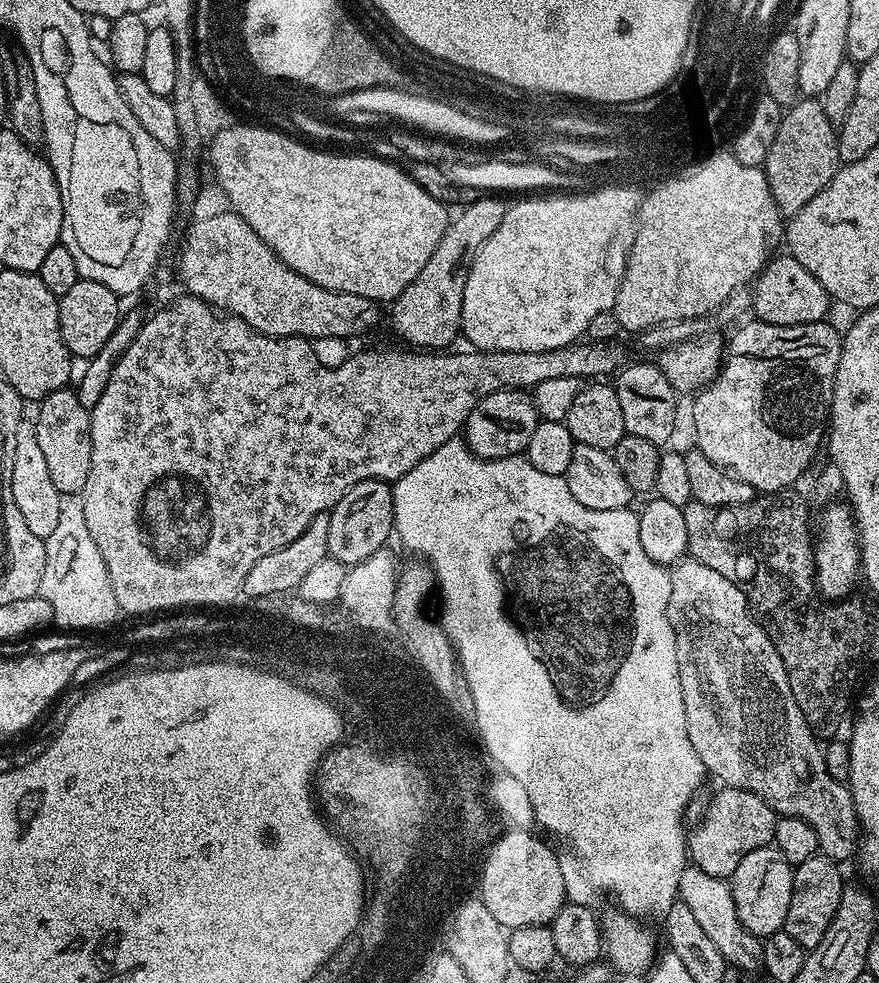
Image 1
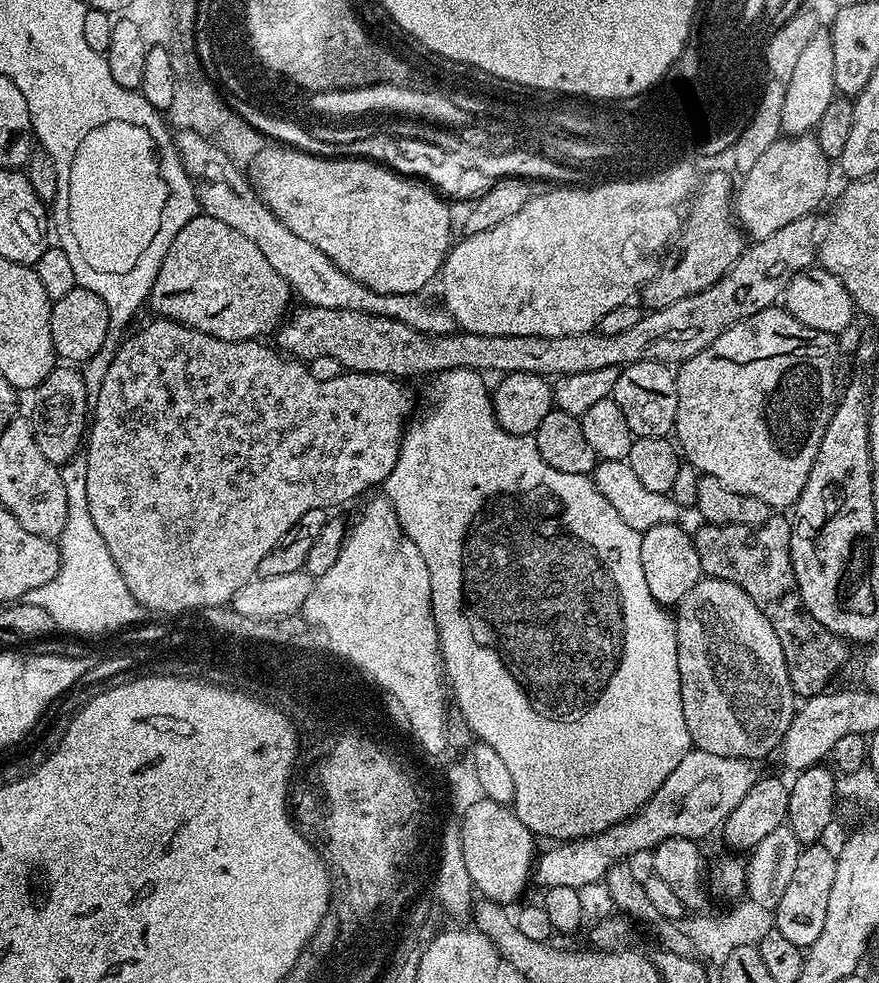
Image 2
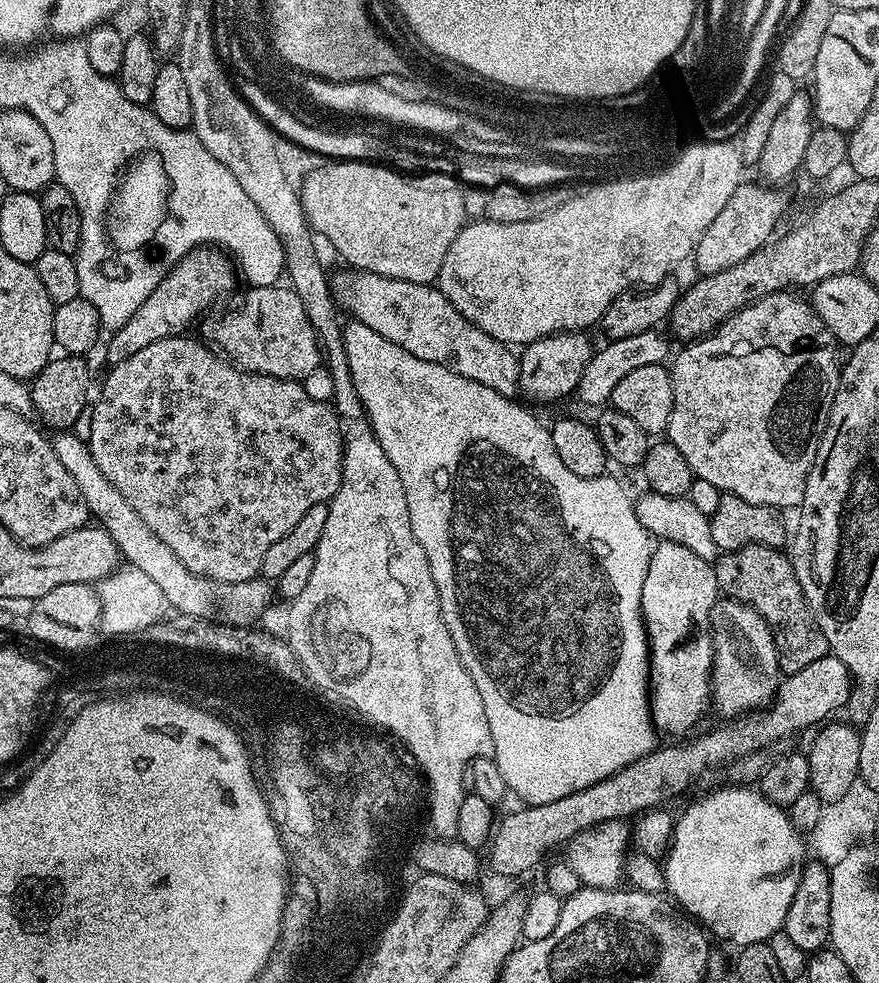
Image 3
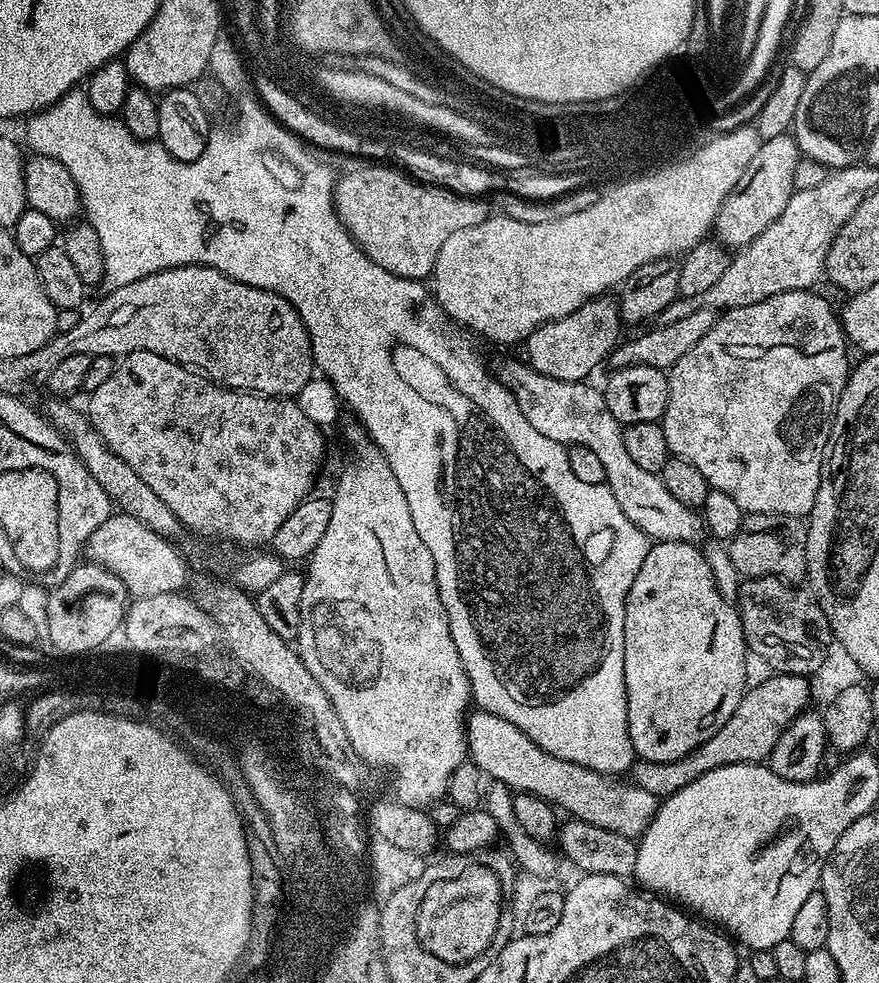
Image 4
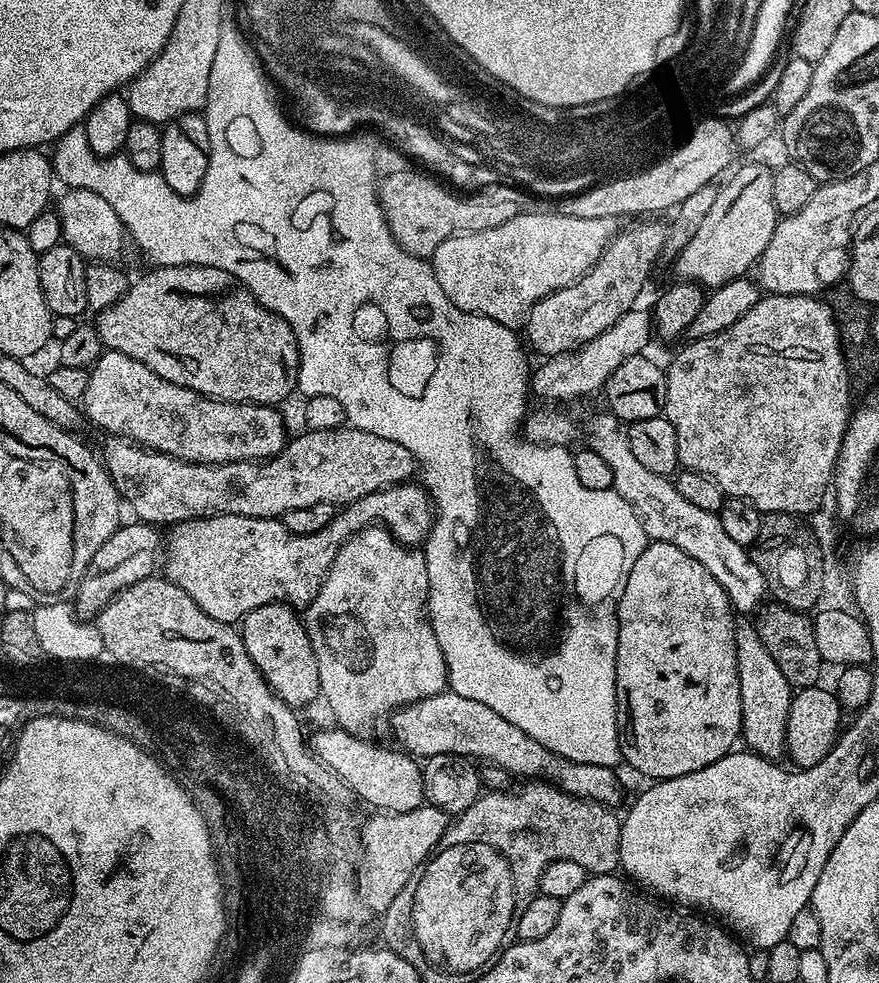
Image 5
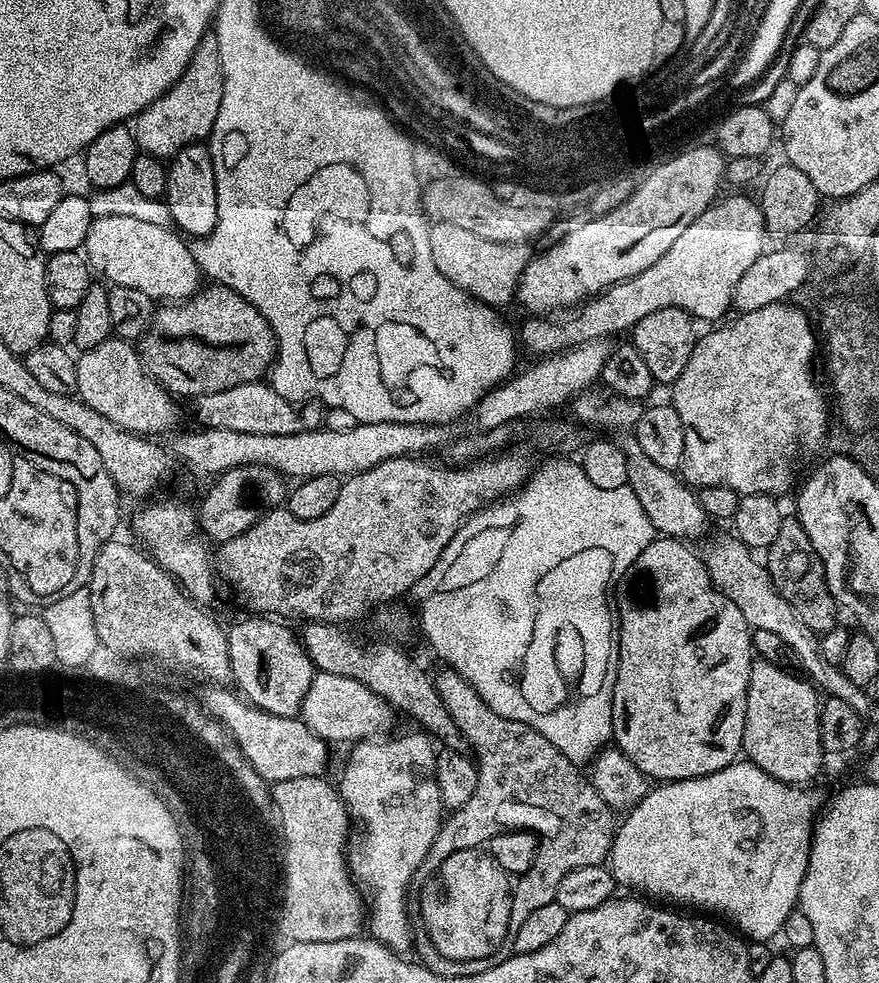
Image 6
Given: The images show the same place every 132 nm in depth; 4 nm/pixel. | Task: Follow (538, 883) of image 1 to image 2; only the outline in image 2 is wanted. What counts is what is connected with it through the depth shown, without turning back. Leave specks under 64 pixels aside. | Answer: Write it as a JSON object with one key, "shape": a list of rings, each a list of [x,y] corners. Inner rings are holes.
{"shape":[[[487,798],[476,802],[466,812],[462,829],[464,833],[460,837],[464,845],[460,849],[466,853],[466,870],[470,870],[473,889],[483,899],[493,900],[495,904],[515,905],[515,900],[523,894],[528,880],[530,884],[534,876],[534,861],[538,851],[531,830],[522,826],[509,805]]]}

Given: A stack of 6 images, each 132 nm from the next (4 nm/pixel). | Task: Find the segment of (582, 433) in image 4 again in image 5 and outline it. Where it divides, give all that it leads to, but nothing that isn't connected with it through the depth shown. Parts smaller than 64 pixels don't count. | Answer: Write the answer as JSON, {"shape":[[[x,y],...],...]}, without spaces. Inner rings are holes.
{"shape":[[[601,410],[593,418],[590,448],[610,466],[613,471],[612,487],[619,496],[626,498],[626,502],[630,502],[649,541],[670,542],[686,550],[690,558],[698,558],[698,562],[702,562],[702,566],[706,566],[706,570],[714,574],[718,586],[726,590],[728,601],[737,613],[752,614],[761,607],[760,599],[764,596],[766,581],[762,570],[753,562],[749,549],[738,546],[738,542],[726,535],[726,529],[722,527],[717,513],[702,510],[699,506],[686,502],[686,498],[678,494],[675,483],[669,477],[650,474],[650,470],[646,470],[646,466],[642,466],[642,462],[634,458],[634,453],[630,450],[627,427],[618,417],[607,410]]]}

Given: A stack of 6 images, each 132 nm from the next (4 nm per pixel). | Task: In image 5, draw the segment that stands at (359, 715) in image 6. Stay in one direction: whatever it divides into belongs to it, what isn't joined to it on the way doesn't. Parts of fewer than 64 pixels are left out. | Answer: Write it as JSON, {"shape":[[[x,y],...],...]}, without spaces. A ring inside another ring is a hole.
{"shape":[[[445,690],[395,709],[391,713],[391,720],[392,736],[397,740],[395,743],[413,757],[465,756],[476,762],[502,766],[502,770],[511,772],[516,778],[535,778],[554,784],[584,800],[609,806],[616,806],[620,800],[620,780],[613,769],[590,766],[586,762],[570,762],[546,750],[542,742],[534,742],[526,730],[518,730],[518,726],[506,722],[502,714],[494,714],[490,706],[482,706],[482,702],[474,702],[474,698],[462,698],[462,694]]]}

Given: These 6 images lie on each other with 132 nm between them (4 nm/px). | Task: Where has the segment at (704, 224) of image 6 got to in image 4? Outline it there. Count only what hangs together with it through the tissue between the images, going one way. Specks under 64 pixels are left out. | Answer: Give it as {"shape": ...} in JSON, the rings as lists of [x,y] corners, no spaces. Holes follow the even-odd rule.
{"shape":[[[791,134],[763,141],[750,166],[746,166],[742,178],[738,178],[738,186],[730,190],[726,202],[718,210],[714,225],[715,239],[729,250],[739,250],[765,232],[770,222],[786,210],[786,202],[790,202],[792,193],[796,191],[794,169],[800,159],[800,147]]]}

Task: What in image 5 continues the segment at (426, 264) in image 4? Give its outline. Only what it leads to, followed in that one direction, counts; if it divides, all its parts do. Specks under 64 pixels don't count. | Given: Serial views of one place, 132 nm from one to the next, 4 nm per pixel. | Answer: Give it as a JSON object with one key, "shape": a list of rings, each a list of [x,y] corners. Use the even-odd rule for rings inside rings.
{"shape":[[[392,172],[378,184],[380,209],[395,238],[406,251],[430,258],[446,238],[461,232],[490,230],[520,215],[522,205],[516,200],[467,200],[467,195],[445,186],[435,175],[418,172]]]}

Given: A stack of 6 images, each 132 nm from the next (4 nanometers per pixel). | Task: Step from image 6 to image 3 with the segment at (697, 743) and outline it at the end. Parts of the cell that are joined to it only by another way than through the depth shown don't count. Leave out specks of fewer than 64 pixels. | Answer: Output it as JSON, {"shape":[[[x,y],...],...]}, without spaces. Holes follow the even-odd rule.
{"shape":[[[669,540],[653,547],[646,582],[642,582],[640,612],[644,616],[644,629],[648,632],[652,723],[661,733],[669,732],[672,736],[679,732],[691,733],[691,728],[703,718],[704,711],[709,711],[714,679],[712,608],[717,599],[716,570],[709,561],[698,558],[694,550],[686,550],[686,546],[678,546]]]}

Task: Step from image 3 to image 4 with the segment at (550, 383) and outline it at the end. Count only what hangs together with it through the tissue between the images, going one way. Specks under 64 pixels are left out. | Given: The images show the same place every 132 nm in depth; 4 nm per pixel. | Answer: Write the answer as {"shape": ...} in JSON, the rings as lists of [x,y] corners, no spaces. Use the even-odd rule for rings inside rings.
{"shape":[[[607,295],[597,296],[594,300],[587,300],[578,311],[572,312],[569,316],[563,316],[538,326],[538,330],[531,332],[526,341],[527,363],[531,364],[534,370],[555,380],[587,381],[588,375],[603,360],[605,363],[611,357],[612,351],[622,340],[620,305],[615,299],[608,299],[612,298]]]}

